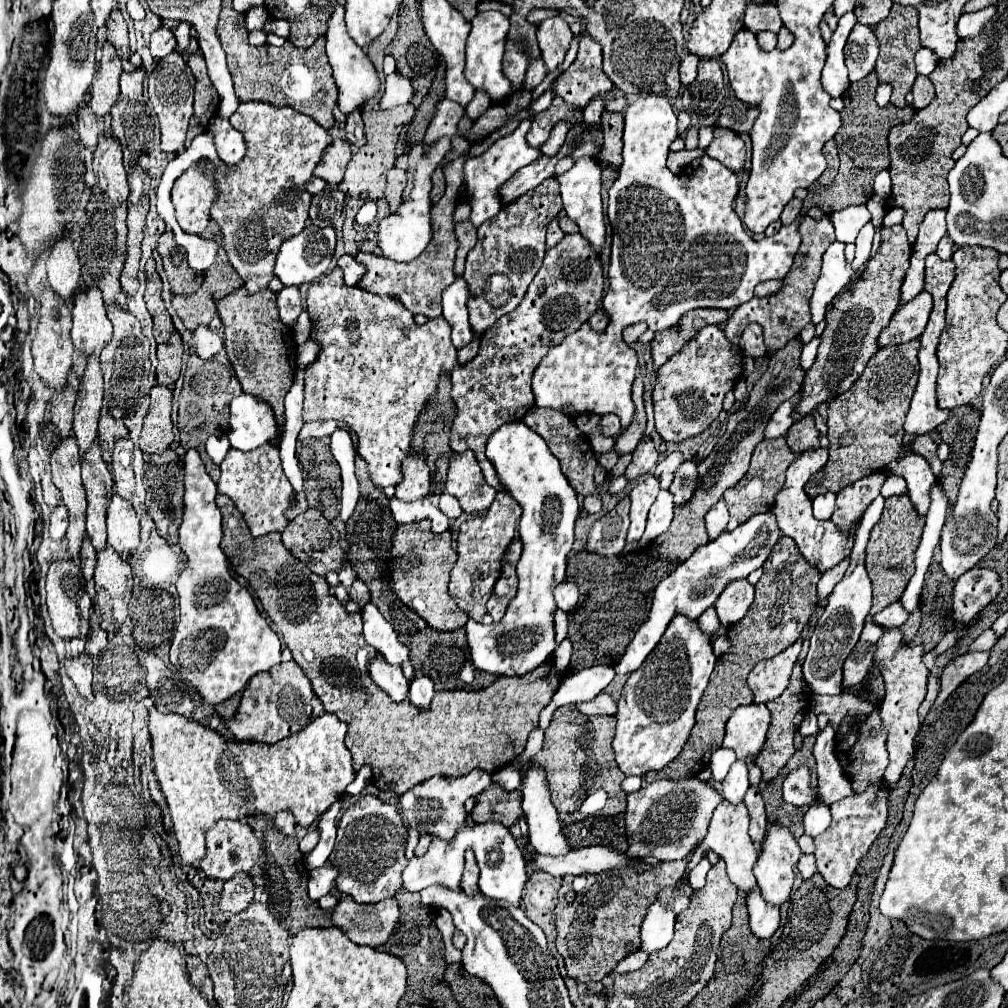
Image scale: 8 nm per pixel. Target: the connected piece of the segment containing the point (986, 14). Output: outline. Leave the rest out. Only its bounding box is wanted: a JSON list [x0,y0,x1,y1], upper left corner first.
[958,4,996,38]

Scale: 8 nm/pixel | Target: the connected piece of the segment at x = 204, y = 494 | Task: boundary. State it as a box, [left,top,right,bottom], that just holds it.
[170,448,282,704]

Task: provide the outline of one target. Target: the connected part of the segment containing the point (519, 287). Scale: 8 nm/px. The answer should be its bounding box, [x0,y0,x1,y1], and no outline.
[462,176,562,334]

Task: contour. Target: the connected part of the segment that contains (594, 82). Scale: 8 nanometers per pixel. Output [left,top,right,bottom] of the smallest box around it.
[554,32,612,106]

